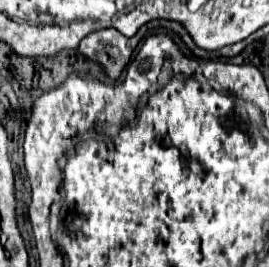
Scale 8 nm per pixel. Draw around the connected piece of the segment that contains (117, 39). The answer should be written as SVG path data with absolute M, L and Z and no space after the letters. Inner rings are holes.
M104 28L104 30L92 32L92 34L88 34L86 38L82 38L78 50L80 50L86 58L90 58L90 60L94 60L94 62L100 62L100 64L104 66L106 74L116 80L116 78L120 76L120 72L124 70L124 66L128 64L132 52L134 52L134 46L136 46L142 38L144 38L142 32L136 34L134 44L132 44L130 38L126 38L124 34L120 34L116 28ZM112 46L116 46L116 48L120 50L120 56L118 56L116 62L110 62L110 56L108 56Z

